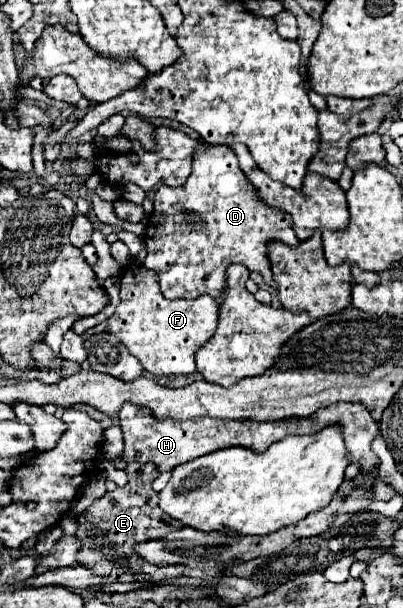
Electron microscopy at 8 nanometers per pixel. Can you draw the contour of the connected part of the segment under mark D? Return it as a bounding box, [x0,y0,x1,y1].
[142,146,300,302]

